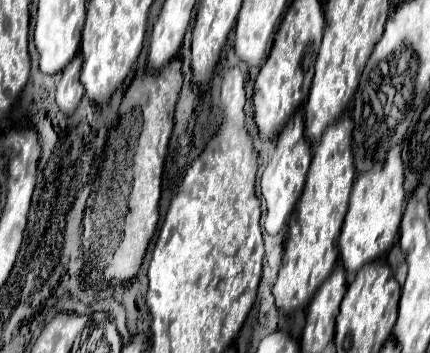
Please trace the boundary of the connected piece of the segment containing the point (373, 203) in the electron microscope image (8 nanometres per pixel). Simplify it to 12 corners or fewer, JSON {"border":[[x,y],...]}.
{"border":[[401,147],[358,174],[338,242],[354,278],[392,248],[404,212]]}

